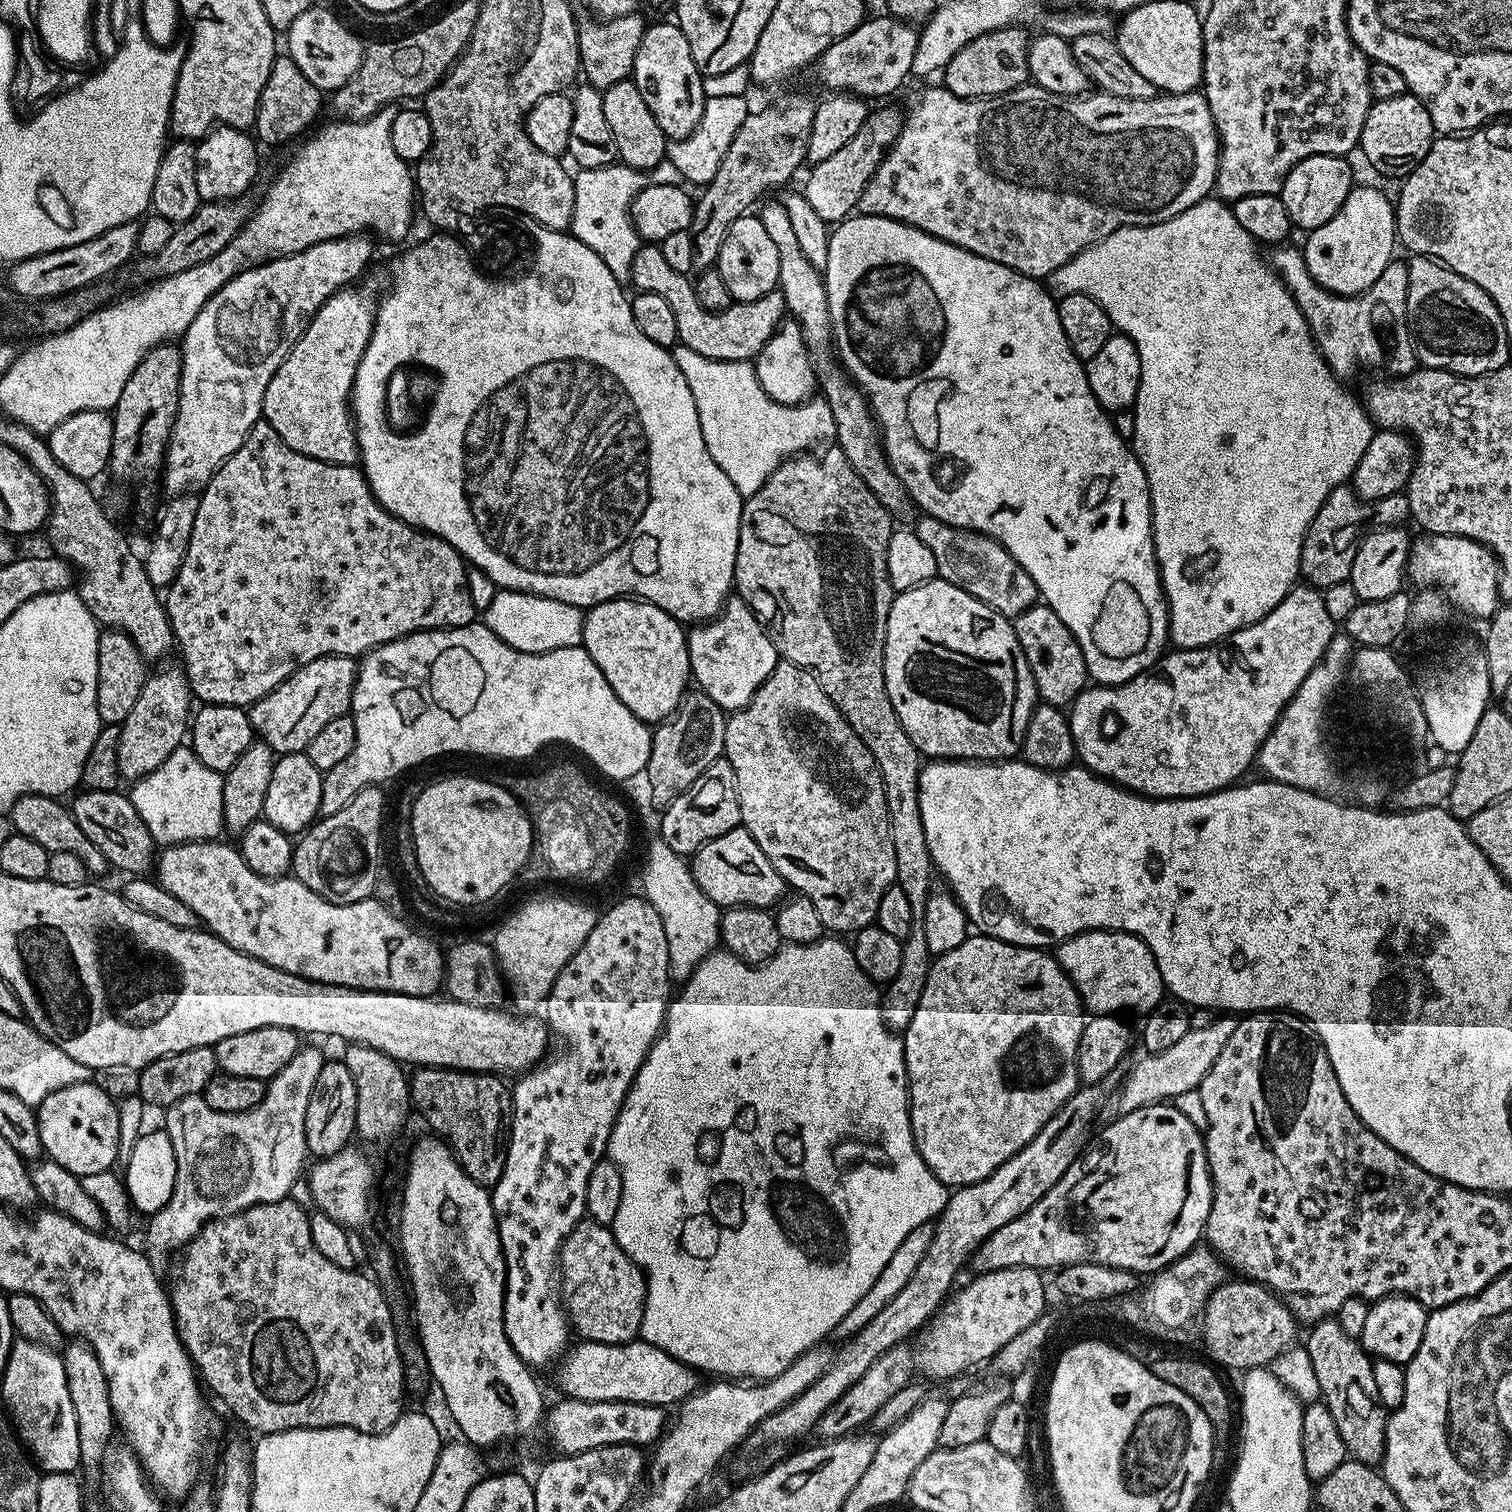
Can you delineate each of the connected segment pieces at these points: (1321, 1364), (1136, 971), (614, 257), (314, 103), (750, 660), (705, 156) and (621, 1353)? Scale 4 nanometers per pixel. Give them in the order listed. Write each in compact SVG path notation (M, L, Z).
M1336 1318L1317 1320L1308 1332L1306 1347L1310 1354L1310 1362L1314 1366L1314 1375L1320 1383L1320 1396L1328 1405L1330 1414L1334 1414L1334 1422L1338 1426L1338 1434L1342 1434L1342 1442L1346 1442L1349 1453L1364 1464L1376 1466L1384 1458L1384 1430L1388 1426L1385 1407L1380 1403L1374 1382L1373 1357L1360 1344L1359 1339L1350 1337L1339 1326Z
M1096 928L1093 932L1083 932L1063 940L1055 949L1054 955L1062 970L1072 979L1072 984L1078 990L1081 1001L1089 1013L1147 1014L1165 999L1166 989L1160 977L1158 962L1154 962L1154 954L1148 949L1146 942L1142 942L1137 936L1132 936L1128 932L1110 932L1102 928Z
M607 164L601 168L582 168L575 173L574 208L570 231L606 266L610 266L610 274L624 282L632 275L634 254L638 254L642 239L632 222L631 206L636 196L646 185L645 173L634 170L630 166L621 164Z
M287 54L277 55L270 70L270 78L266 78L266 86L262 86L254 125L255 139L261 145L284 144L294 139L299 132L307 133L307 128L315 122L320 112L320 96L321 89L316 88L314 82L302 74L302 70L298 70L296 63Z
M736 594L729 595L717 616L697 623L687 637L692 667L690 676L695 687L714 698L714 702L718 702L718 706L728 714L745 708L778 663L778 653L768 632L752 613L752 607Z
M736 94L709 95L704 102L702 118L699 124L684 140L669 140L667 144L667 163L672 164L678 170L683 181L690 181L697 186L709 184L718 172L722 158L725 157L735 134L742 126L747 116L750 115L750 107L744 97Z
M643 1338L626 1344L599 1344L584 1340L563 1357L560 1368L560 1388L573 1400L621 1400L631 1404L679 1405L697 1391L697 1369L675 1360L669 1352Z

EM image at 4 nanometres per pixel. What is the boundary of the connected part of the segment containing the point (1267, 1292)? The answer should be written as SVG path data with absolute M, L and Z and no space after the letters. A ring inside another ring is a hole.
M1247 1278L1232 1279L1215 1288L1208 1298L1202 1317L1207 1355L1217 1365L1225 1364L1228 1368L1269 1367L1281 1353L1295 1345L1298 1322L1283 1299L1271 1289Z

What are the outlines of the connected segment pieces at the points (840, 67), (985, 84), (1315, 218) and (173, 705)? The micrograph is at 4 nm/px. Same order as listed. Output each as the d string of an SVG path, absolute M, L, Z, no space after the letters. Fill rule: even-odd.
M881 14L873 18L865 19L850 34L833 40L829 48L819 56L815 65L816 72L820 75L820 80L825 84L825 89L838 92L851 92L857 96L873 98L872 96L888 96L891 92L896 92L900 88L900 83L904 79L909 79L914 62L914 50L918 46L919 31L909 21L898 20L894 16Z
M999 28L993 32L974 38L962 50L950 58L942 73L943 87L949 88L958 98L971 100L985 96L1000 96L1003 92L1012 92L1025 83L1026 76L1021 69L1025 67L1026 49L1030 43L1029 37L1016 36L1017 29Z
M1318 154L1298 162L1288 171L1284 185L1279 190L1279 198L1289 212L1291 223L1298 229L1311 230L1330 222L1334 214L1346 202L1354 187L1352 168L1343 156L1327 156Z
M183 667L160 668L145 679L142 694L138 694L130 714L126 714L119 725L118 770L125 781L135 782L158 770L158 766L162 766L162 762L166 762L166 758L170 758L170 754L185 743L190 732L190 709L193 704L194 697Z

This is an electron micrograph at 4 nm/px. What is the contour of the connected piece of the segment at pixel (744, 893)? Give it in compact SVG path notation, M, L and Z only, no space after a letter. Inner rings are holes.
M742 826L706 842L690 860L694 882L721 909L762 908L772 910L785 899L784 879L774 870L770 858L762 854L762 846Z

